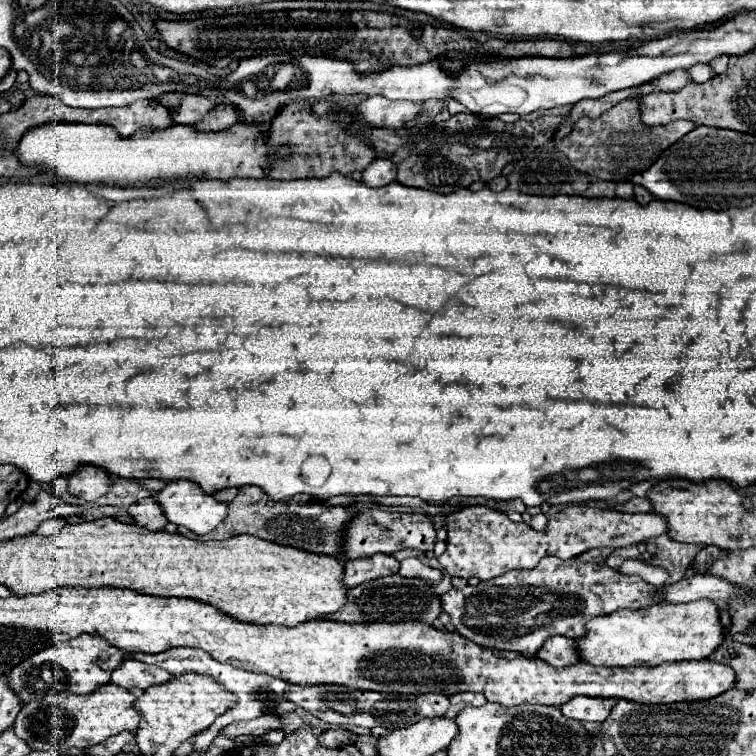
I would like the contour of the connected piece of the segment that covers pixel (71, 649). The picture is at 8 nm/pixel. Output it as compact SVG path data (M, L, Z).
M80 636L80 638L74 638L74 640L68 640L64 644L54 644L46 650L42 650L34 654L30 659L24 661L14 667L14 670L10 672L10 684L14 688L14 692L20 696L22 704L34 700L36 696L40 696L40 692L34 692L26 682L26 678L29 670L34 666L42 666L42 664L51 663L52 665L60 666L64 672L66 672L66 688L54 688L54 690L48 690L48 692L68 692L68 694L94 694L98 690L98 686L102 684L108 684L110 682L110 676L112 672L124 662L124 652L120 652L118 648L112 648L108 642L104 640L96 640L94 636Z

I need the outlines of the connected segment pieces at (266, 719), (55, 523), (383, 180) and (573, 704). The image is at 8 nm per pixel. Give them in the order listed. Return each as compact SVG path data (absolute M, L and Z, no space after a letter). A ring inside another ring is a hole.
M262 714L250 722L238 722L220 732L220 736L228 738L238 738L242 734L252 734L252 736L264 736L270 730L284 730L284 720L274 714Z
M52 518L52 520L44 522L44 524L40 524L40 526L36 528L36 534L40 534L40 536L52 536L52 534L56 534L64 524L66 524L64 518Z
M376 158L370 168L362 172L362 182L368 186L386 186L396 180L396 166L390 160Z
M576 696L562 706L562 714L580 722L604 722L616 704L614 698L584 698Z

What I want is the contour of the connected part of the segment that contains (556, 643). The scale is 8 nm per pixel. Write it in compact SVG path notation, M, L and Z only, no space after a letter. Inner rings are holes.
M552 636L548 638L542 648L536 652L536 656L552 666L568 666L568 664L576 664L580 662L580 656L574 648L574 640L572 638L564 638L564 636Z

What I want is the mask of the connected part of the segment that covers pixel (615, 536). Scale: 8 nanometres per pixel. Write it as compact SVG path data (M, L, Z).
M466 506L460 508L452 514L446 516L446 530L448 530L448 538L446 538L446 552L438 558L444 572L448 576L460 576L460 578L480 578L480 580L490 580L496 576L502 576L508 570L514 568L536 568L538 562L544 556L556 556L560 560L570 560L580 556L586 550L592 548L624 548L630 544L638 544L638 542L648 542L660 534L666 532L666 524L662 516L652 514L622 514L622 512L612 512L612 510L600 510L600 508L590 508L590 506L566 506L564 510L560 510L556 516L548 518L548 524L542 532L532 530L528 524L524 522L512 522L504 512L488 508L488 506Z

